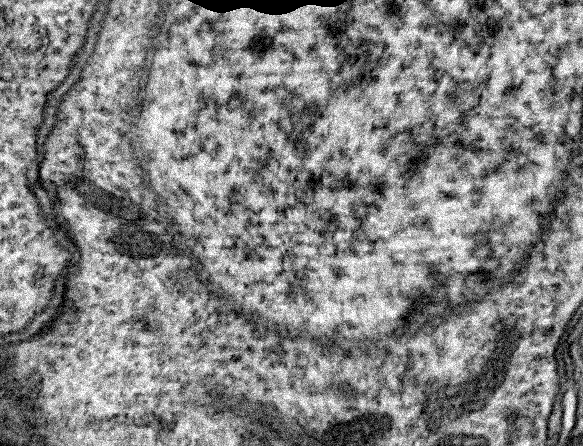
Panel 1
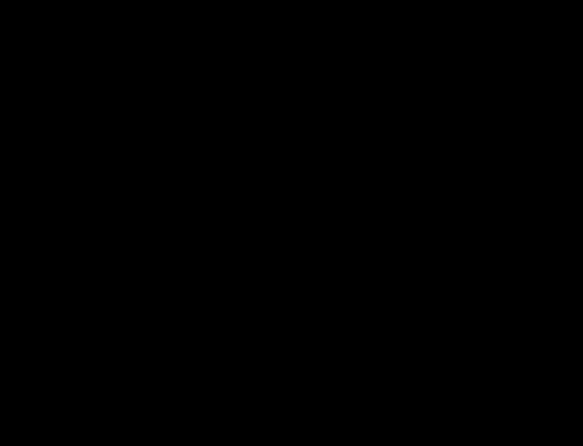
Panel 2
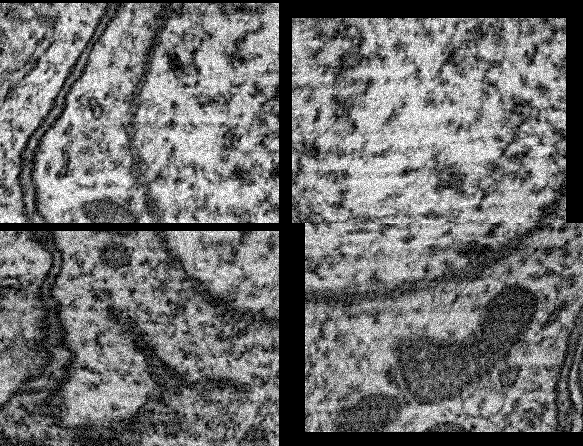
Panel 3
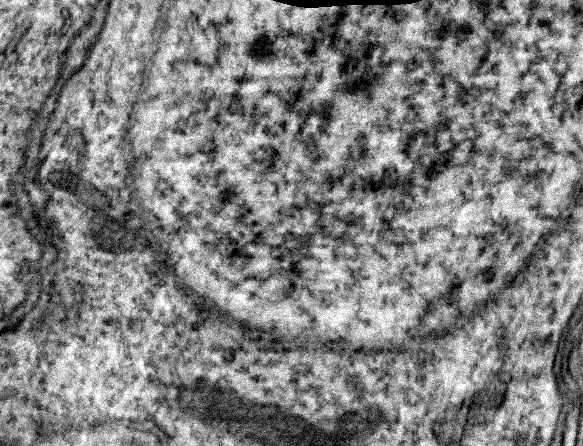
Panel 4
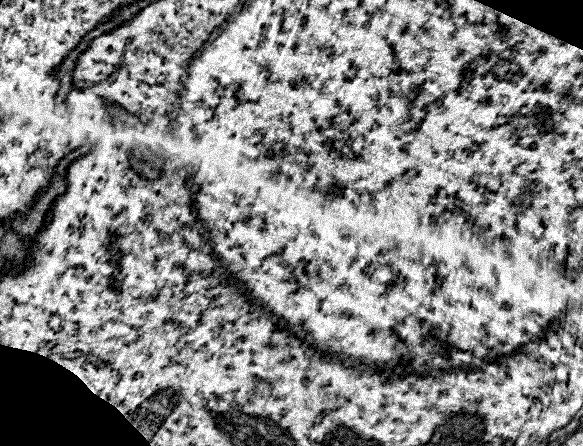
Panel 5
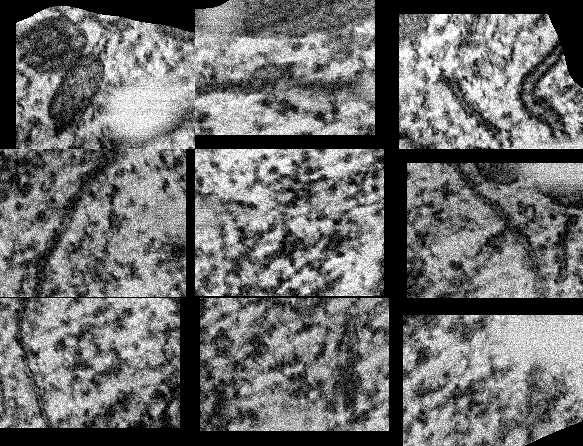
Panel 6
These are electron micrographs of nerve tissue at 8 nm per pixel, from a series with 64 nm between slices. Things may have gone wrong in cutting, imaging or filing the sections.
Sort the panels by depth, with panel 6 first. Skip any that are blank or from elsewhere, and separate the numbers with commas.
6, 4, 1, 5, 3

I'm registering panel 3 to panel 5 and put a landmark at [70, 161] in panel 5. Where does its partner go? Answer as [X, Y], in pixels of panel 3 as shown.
[41, 286]

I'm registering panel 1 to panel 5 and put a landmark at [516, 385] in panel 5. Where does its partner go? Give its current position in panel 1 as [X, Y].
[533, 282]

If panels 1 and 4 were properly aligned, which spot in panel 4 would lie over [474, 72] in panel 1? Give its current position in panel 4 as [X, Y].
[481, 79]

